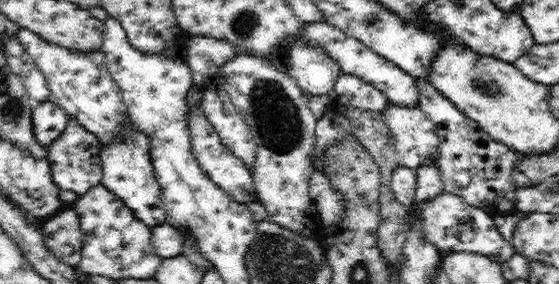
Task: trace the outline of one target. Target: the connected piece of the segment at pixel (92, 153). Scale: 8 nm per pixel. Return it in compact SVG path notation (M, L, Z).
M70 118L65 131L48 148L46 160L52 169L52 178L56 186L63 191L74 191L79 196L87 193L91 187L99 185L102 177L102 161L97 138L89 133L77 121Z

